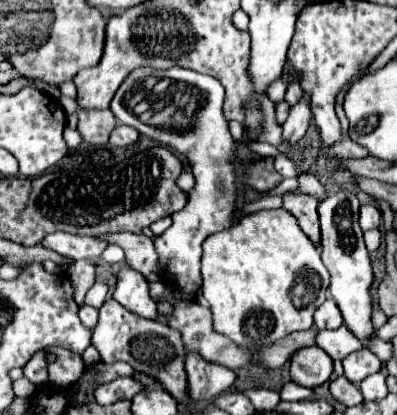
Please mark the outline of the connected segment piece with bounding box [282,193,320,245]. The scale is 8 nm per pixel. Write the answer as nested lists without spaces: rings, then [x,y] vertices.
[[[284,195],[284,209],[288,209],[296,219],[300,229],[308,235],[308,239],[318,245],[320,243],[320,223],[318,223],[318,201],[310,195]]]

